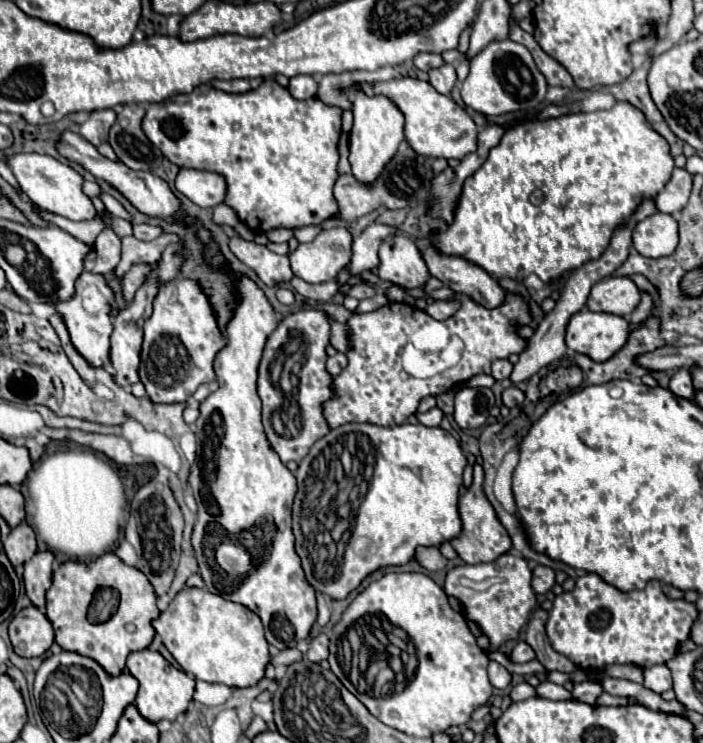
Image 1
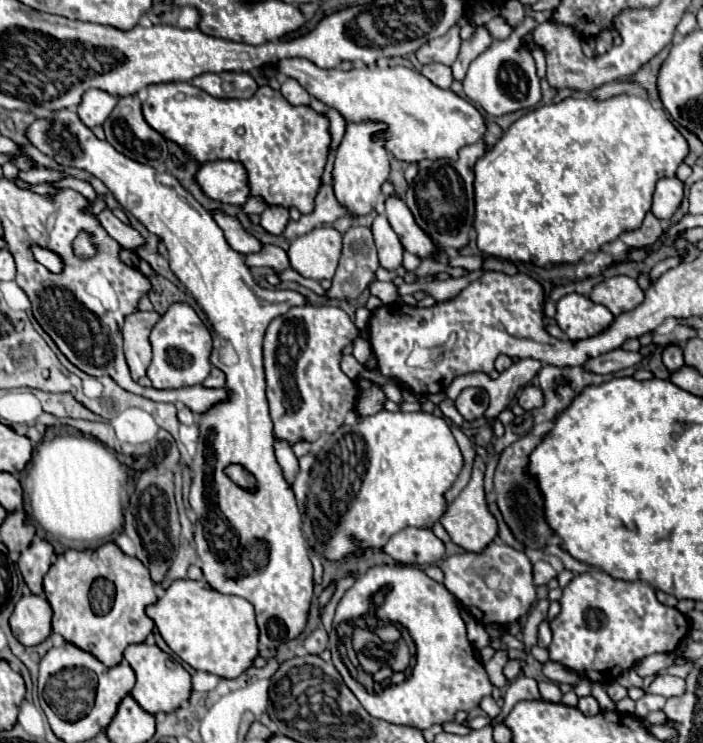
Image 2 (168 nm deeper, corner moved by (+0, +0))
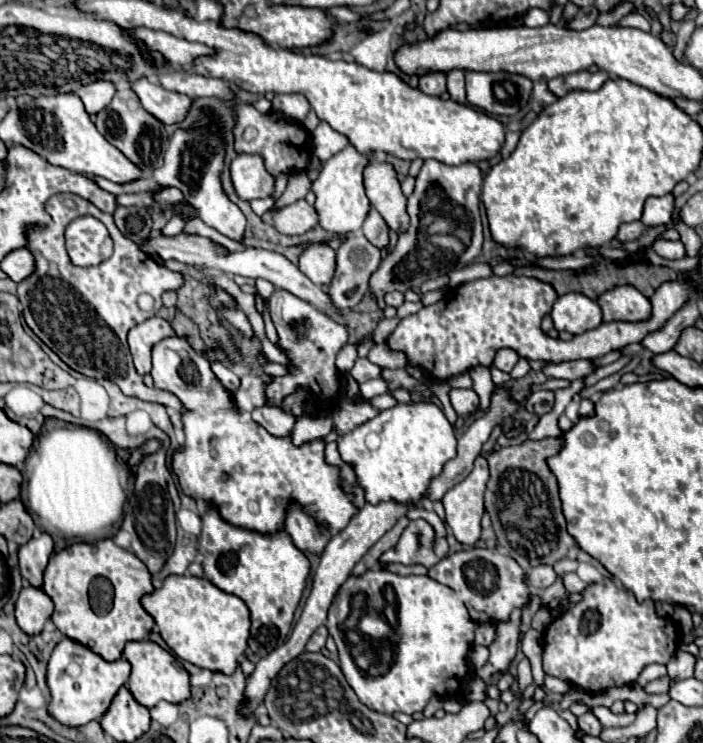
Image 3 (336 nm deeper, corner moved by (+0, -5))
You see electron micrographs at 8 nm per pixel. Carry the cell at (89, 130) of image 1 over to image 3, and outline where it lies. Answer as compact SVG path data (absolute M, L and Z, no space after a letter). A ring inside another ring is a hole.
M91 82L91 86L81 86L77 96L85 104L87 114L95 116L109 106L115 96L115 86L111 86L111 82Z

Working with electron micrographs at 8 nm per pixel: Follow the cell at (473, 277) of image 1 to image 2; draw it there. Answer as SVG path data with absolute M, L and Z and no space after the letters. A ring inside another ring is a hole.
M391 195L391 197L385 199L385 215L387 215L393 231L399 235L401 245L409 253L417 255L419 259L425 259L425 257L437 259L439 257L437 251L435 251L435 245L429 239L429 235L423 229L419 229L419 225L415 223L409 207L405 205L405 201L401 197Z

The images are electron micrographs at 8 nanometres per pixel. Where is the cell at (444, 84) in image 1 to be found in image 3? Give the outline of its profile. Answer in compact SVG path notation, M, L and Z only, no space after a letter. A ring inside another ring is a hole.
M427 72L419 78L419 90L429 96L441 96L447 90L445 80L447 76L443 72Z

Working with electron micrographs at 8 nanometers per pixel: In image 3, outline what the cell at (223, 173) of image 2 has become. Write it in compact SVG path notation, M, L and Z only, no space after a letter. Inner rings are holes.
M239 154L231 162L231 182L241 200L267 198L273 192L275 180L267 174L263 160L257 154Z

